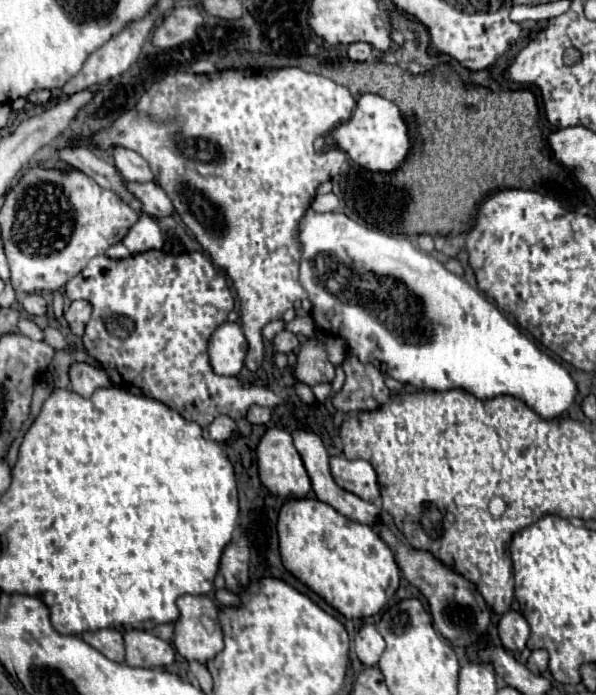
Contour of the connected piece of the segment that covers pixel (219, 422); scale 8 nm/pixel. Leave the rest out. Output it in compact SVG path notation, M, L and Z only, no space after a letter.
M220 415L220 417L216 417L216 419L210 423L210 427L206 429L206 437L208 437L210 441L228 441L228 439L232 439L232 437L236 435L236 431L238 431L236 423L234 423L230 417Z

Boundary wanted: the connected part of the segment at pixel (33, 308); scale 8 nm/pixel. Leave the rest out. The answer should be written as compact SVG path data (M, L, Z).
M28 295L22 301L22 305L30 315L46 315L48 313L48 303L44 301L42 295Z

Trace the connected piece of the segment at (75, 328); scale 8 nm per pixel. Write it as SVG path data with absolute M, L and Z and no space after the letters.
M74 301L70 305L70 309L64 313L68 325L70 325L70 331L78 337L84 335L84 327L90 319L90 313L92 313L92 305L88 301Z

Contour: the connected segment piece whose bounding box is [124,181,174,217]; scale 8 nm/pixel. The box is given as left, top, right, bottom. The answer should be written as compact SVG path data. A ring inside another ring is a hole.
M124 181L124 185L142 203L144 213L164 217L164 215L170 215L174 211L172 201L164 193L164 189L160 189L160 185L156 185L156 183L134 183L134 181Z

